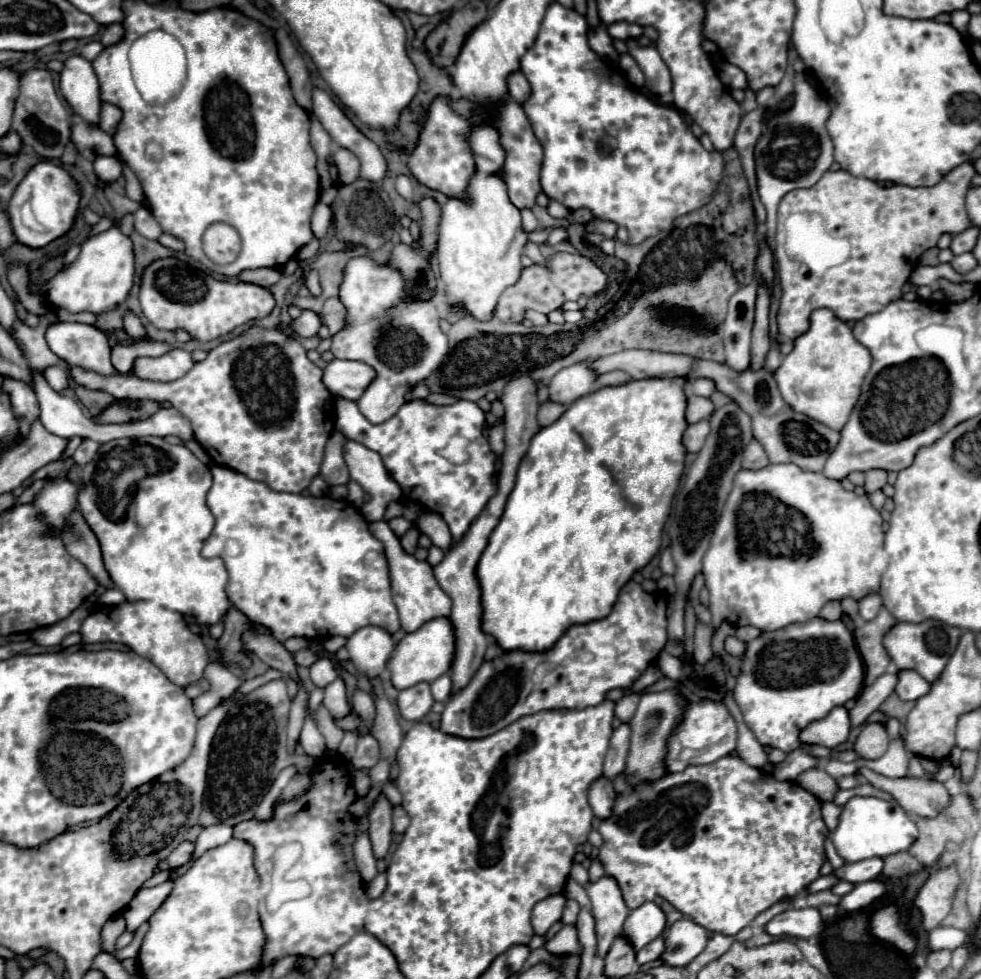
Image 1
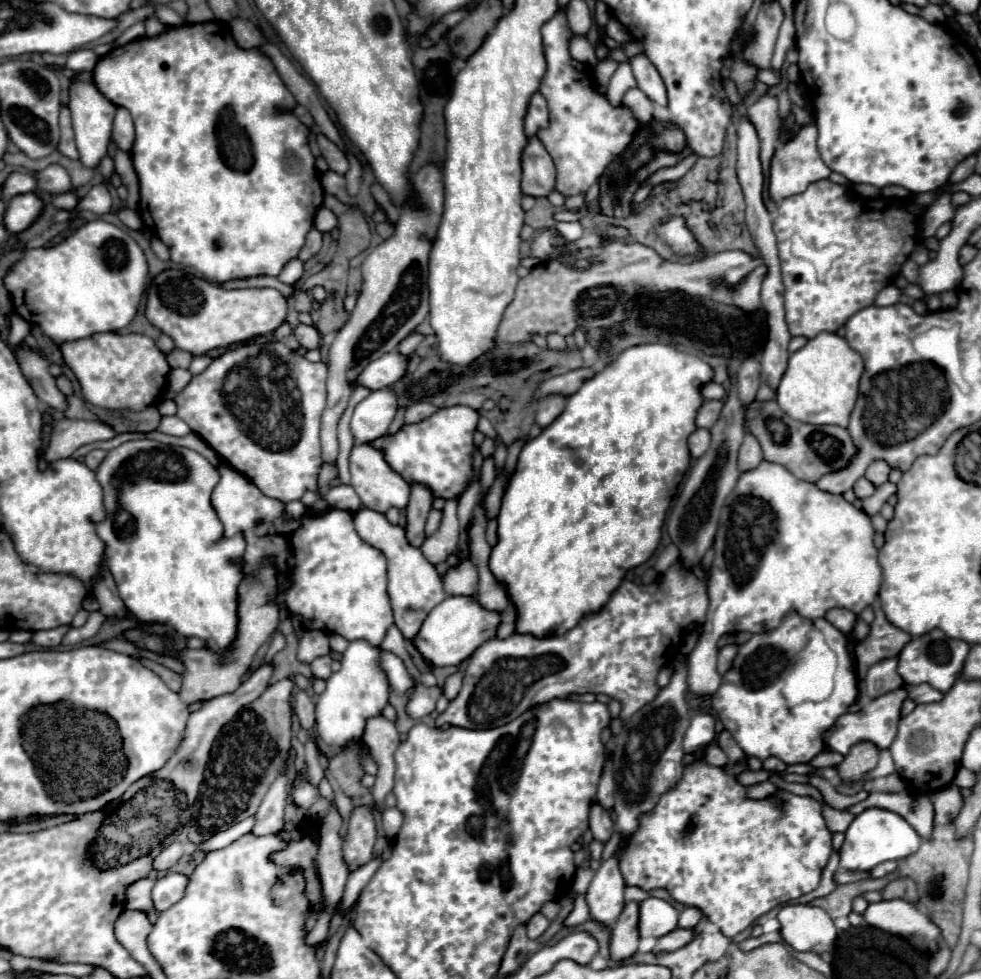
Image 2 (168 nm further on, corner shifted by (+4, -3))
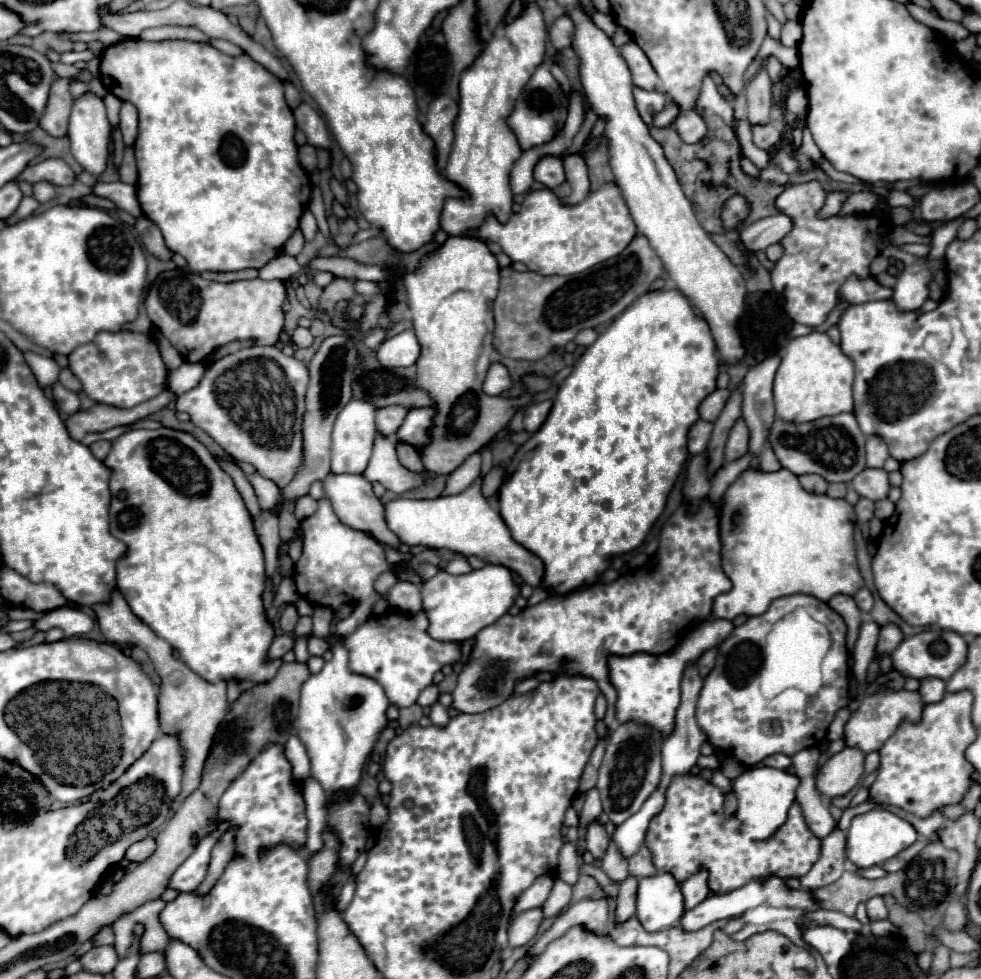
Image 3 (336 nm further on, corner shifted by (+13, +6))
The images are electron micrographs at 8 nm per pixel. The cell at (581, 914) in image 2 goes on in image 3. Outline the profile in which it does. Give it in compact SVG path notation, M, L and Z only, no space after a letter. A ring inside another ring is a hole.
M567 842L561 848L561 854L559 854L559 878L565 880L571 886L577 884L577 880L579 880L579 866L581 866L581 860L577 856L577 846Z

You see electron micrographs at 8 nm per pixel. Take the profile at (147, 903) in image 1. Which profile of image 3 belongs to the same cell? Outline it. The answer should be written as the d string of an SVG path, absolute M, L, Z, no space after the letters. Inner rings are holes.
M229 822L221 823L217 829L205 836L195 852L181 864L181 868L177 868L177 872L173 872L173 876L169 878L169 884L167 888L173 888L177 892L193 892L205 878L205 872L207 872L207 864L209 864L209 854L211 854L211 848L215 846L217 840L219 840L221 834L227 830L230 826Z

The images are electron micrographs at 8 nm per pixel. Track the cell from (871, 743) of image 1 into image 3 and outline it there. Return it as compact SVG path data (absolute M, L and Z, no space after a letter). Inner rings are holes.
M845 746L841 752L833 754L817 774L817 788L823 796L835 798L847 794L863 774L865 754L859 748Z

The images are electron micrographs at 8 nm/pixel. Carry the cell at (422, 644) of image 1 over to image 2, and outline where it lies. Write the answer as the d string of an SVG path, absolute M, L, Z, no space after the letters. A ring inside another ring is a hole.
M446 595L442 603L438 603L426 617L420 633L414 639L422 657L428 659L434 667L458 665L468 659L474 649L492 639L502 623L502 613L484 609L478 601L478 595Z

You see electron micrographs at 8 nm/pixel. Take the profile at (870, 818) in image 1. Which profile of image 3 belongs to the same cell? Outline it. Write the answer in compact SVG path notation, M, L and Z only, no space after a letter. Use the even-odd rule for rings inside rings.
M873 808L865 814L859 814L851 820L849 832L847 832L847 846L845 846L845 856L851 864L865 868L865 866L873 866L873 864L881 864L887 858L897 856L903 848L911 846L915 840L919 838L917 830L903 818L899 818L893 812L887 810L879 810Z

